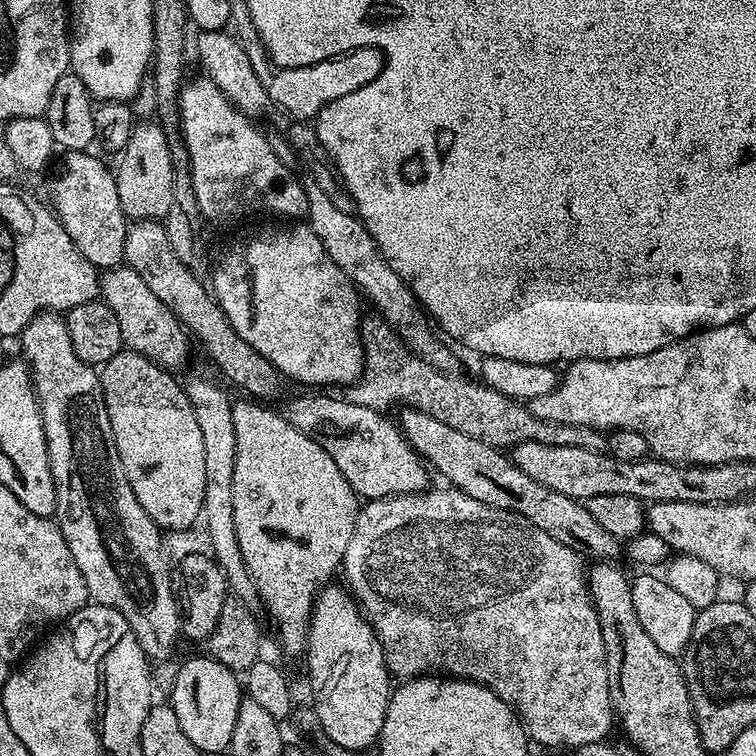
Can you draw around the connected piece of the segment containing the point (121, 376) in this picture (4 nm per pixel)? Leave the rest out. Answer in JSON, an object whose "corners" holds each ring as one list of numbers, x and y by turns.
{"corners":[[127,350,114,354,114,358,99,369,98,375,106,410,110,414,114,442,118,446,118,458,122,458,124,473,130,482,130,490,134,490,134,498,138,498,142,510,150,514,161,530,186,531,195,520,201,519,204,511,206,454,198,421,194,419,194,406,190,406,190,398,184,393,184,384,176,381,169,369,159,368,150,362,150,358]]}

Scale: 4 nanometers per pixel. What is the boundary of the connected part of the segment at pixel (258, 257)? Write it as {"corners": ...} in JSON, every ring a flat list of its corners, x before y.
{"corners":[[284,222,281,228,268,228,265,232,260,232,257,236,248,236,245,240,240,240,237,244,232,244,224,252,224,257,216,264,216,269,212,272,212,284,210,280,210,291,220,304,220,309,226,314,230,326,266,358,280,372,281,376,289,381,297,380,300,384,344,384,351,386,356,383,356,379,364,373,364,347,360,341,360,322,362,311,360,312,361,297,358,295,357,287,352,283,351,278,338,268,334,259,326,252,309,225,304,222]]}

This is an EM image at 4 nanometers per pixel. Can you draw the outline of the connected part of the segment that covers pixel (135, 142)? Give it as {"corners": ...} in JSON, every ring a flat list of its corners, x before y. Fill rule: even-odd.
{"corners":[[140,122,136,127,132,129,130,134,130,142,126,142,124,151,119,153,118,160,120,165,115,165,114,175,116,177,116,185,118,186,118,202,122,202,122,210,129,221,137,222,141,220,154,220,163,221,166,214,170,214,170,202,174,202,174,166,172,165,172,159,170,158,170,146,168,145,168,135,164,133,164,129,160,127,156,122]]}

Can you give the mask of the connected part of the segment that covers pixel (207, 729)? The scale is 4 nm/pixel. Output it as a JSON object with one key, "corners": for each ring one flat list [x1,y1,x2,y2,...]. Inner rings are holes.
{"corners":[[207,654,190,657,176,672,170,703,174,714,178,714,178,723,186,733,186,738,198,746,201,754,227,753,230,738,234,738,234,721,238,719,242,695,241,681,239,684,236,680,239,680,237,673]]}

